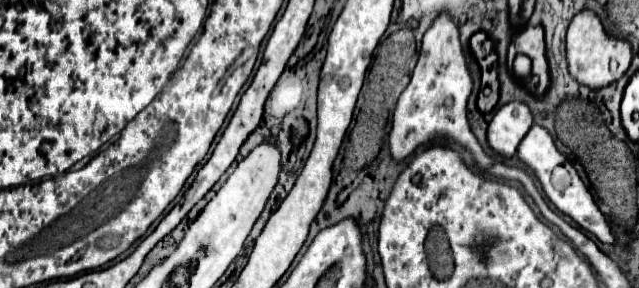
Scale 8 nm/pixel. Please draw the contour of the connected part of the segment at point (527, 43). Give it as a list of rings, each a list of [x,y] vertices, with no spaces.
[[[527,25],[521,33],[513,37],[513,43],[509,47],[509,63],[515,55],[527,55],[533,61],[533,67],[541,67],[541,81],[551,81],[549,63],[547,63],[547,51],[545,51],[545,39],[543,39],[543,27],[531,27]]]

